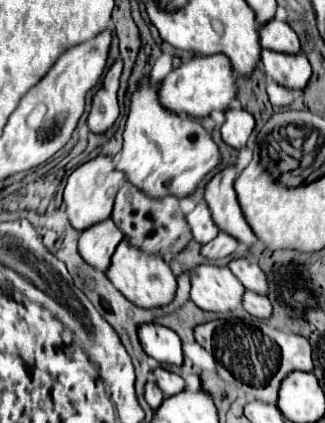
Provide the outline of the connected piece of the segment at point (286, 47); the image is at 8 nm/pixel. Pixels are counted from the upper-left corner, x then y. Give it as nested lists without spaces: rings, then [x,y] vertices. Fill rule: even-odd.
[[[271,19],[263,27],[259,27],[259,41],[261,41],[261,47],[273,49],[279,53],[299,53],[301,51],[297,33],[291,29],[289,23],[279,21],[279,19]]]

